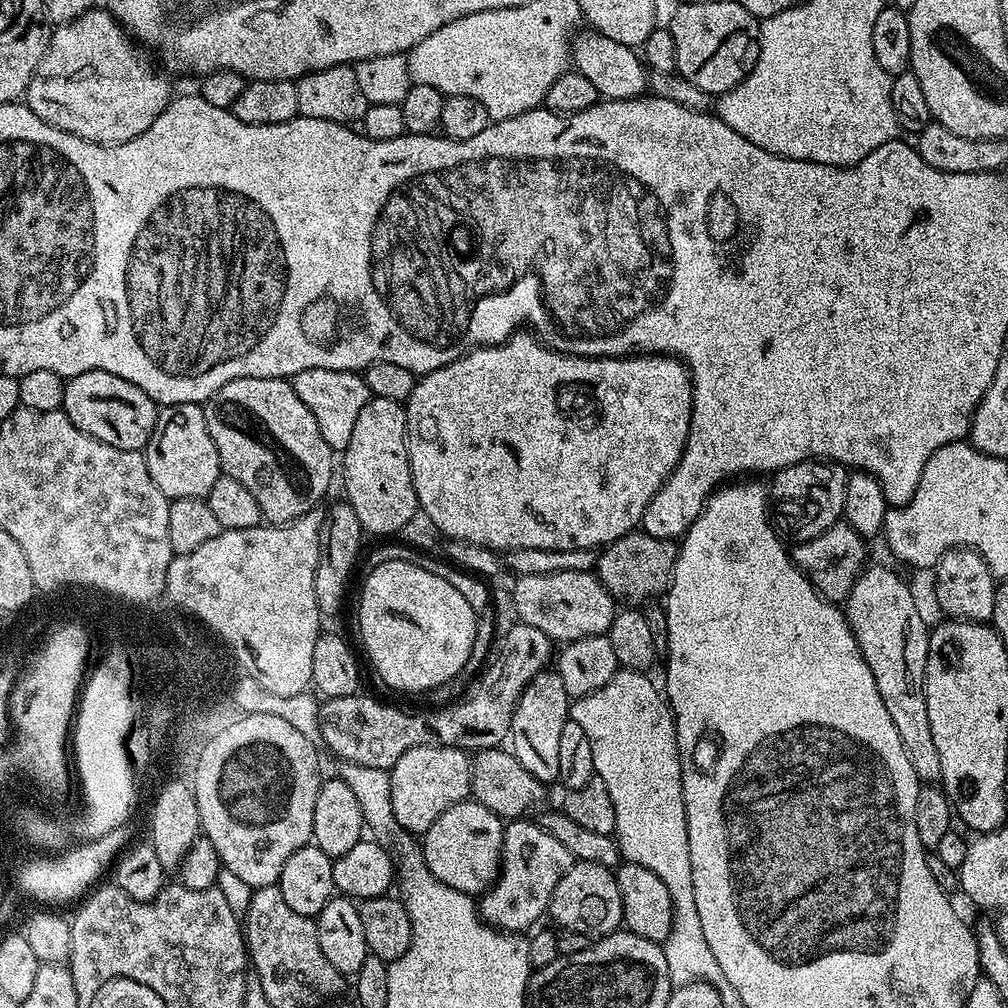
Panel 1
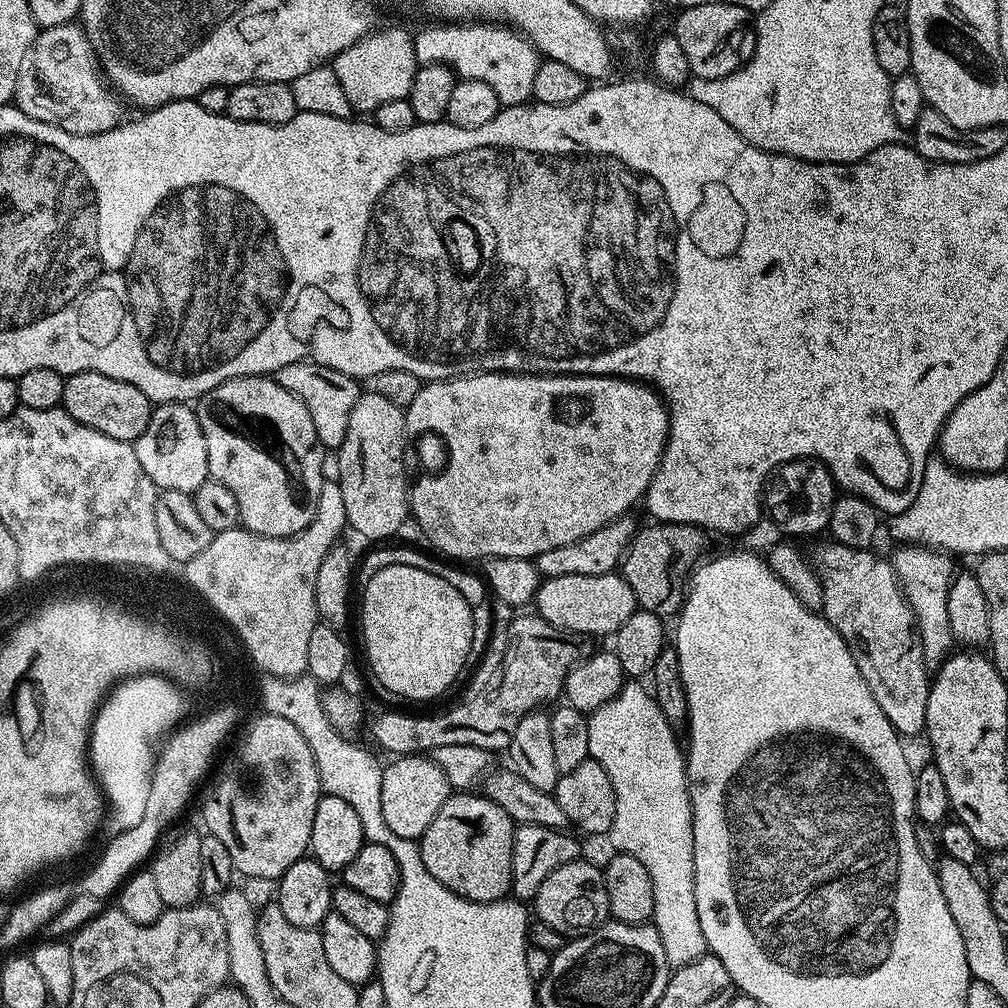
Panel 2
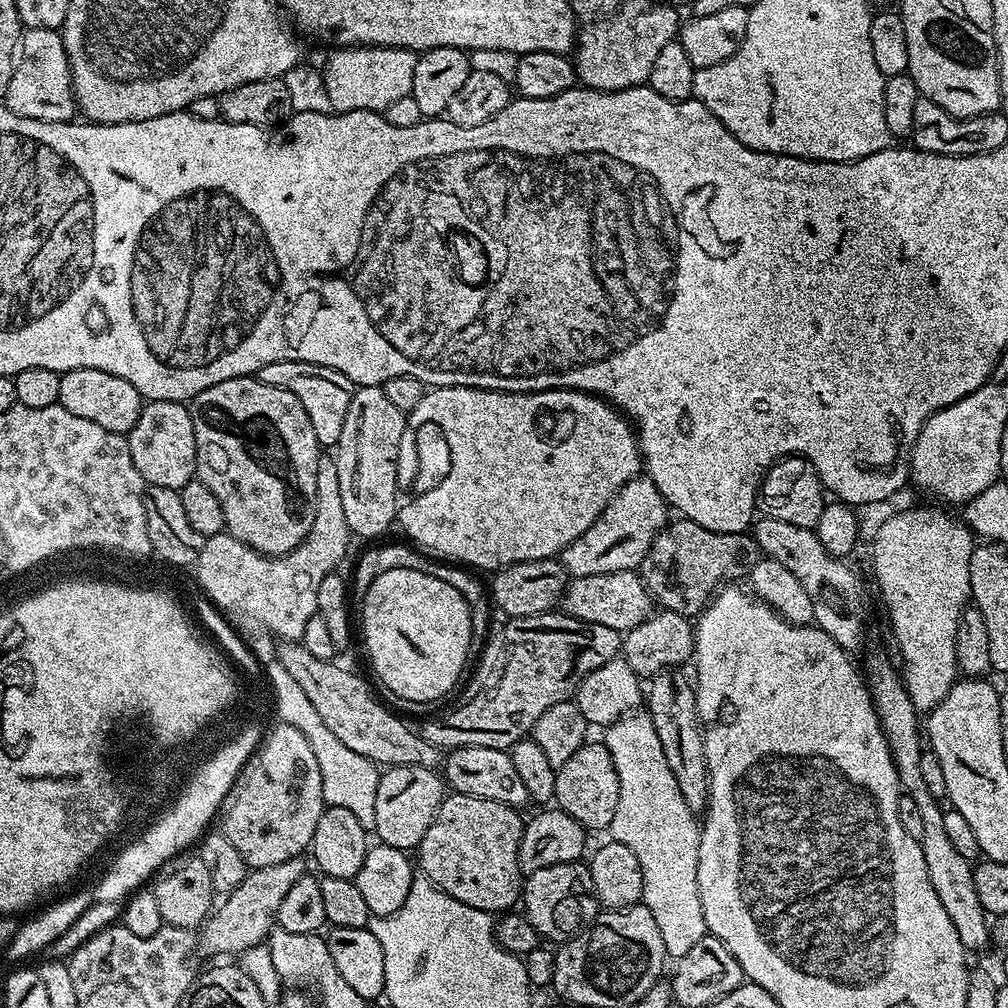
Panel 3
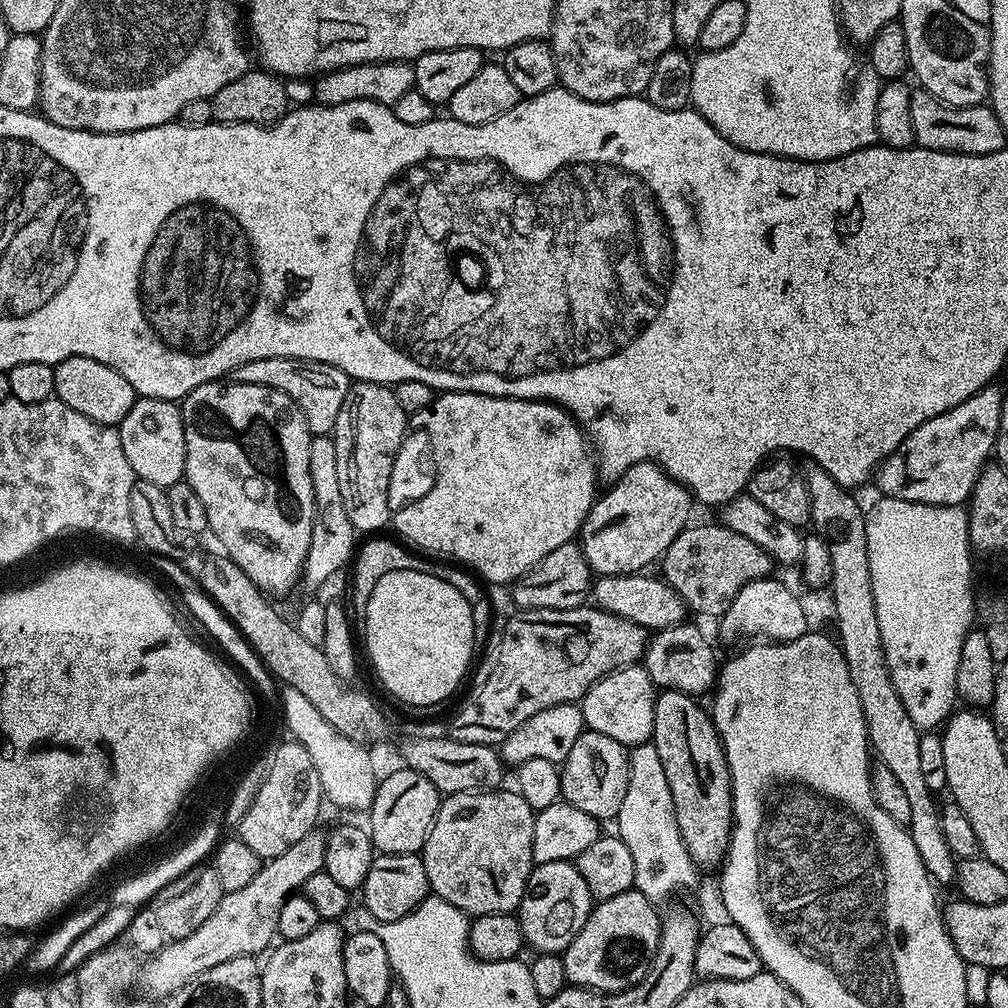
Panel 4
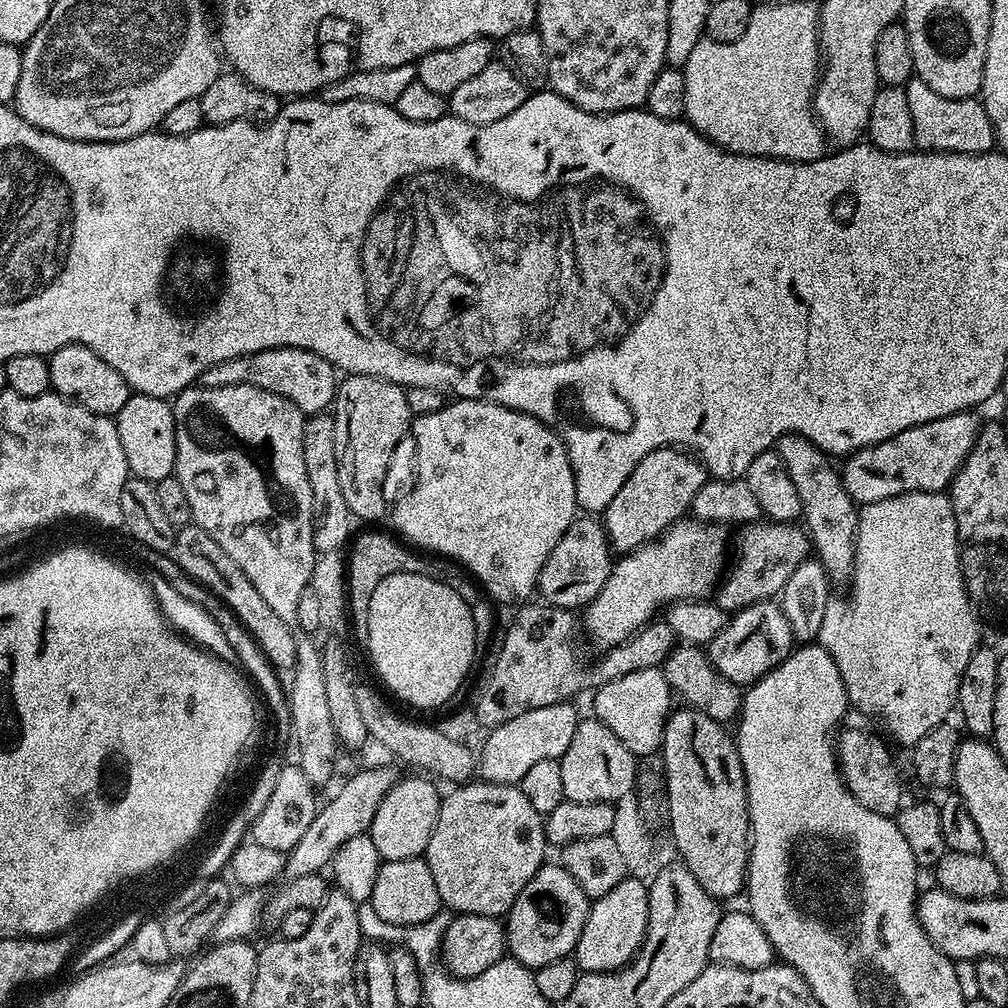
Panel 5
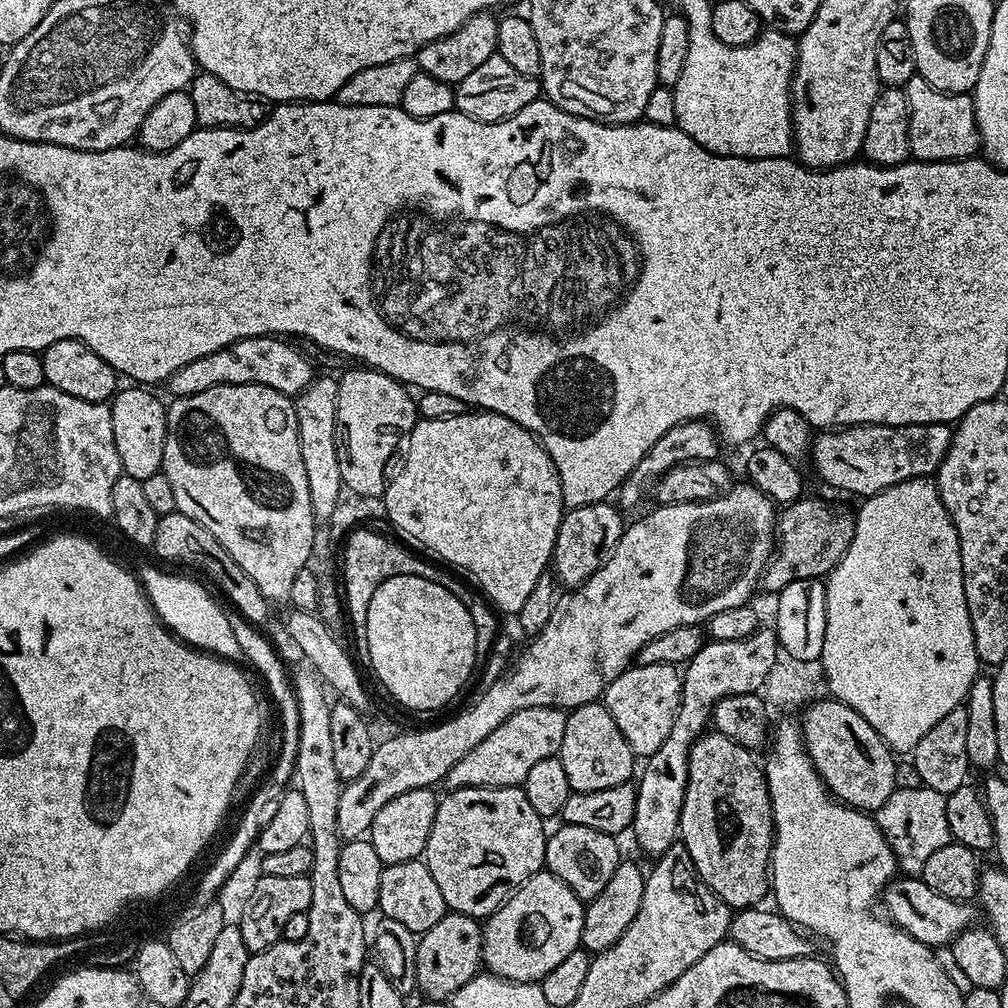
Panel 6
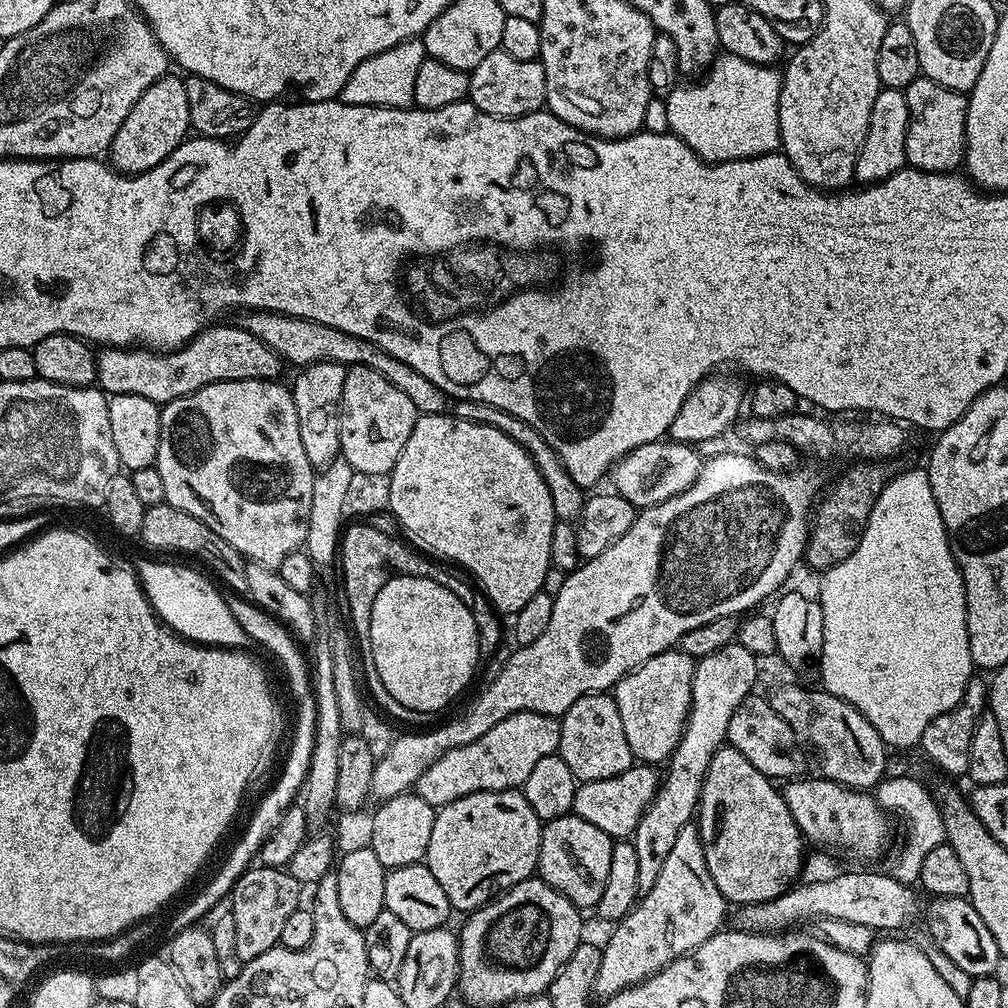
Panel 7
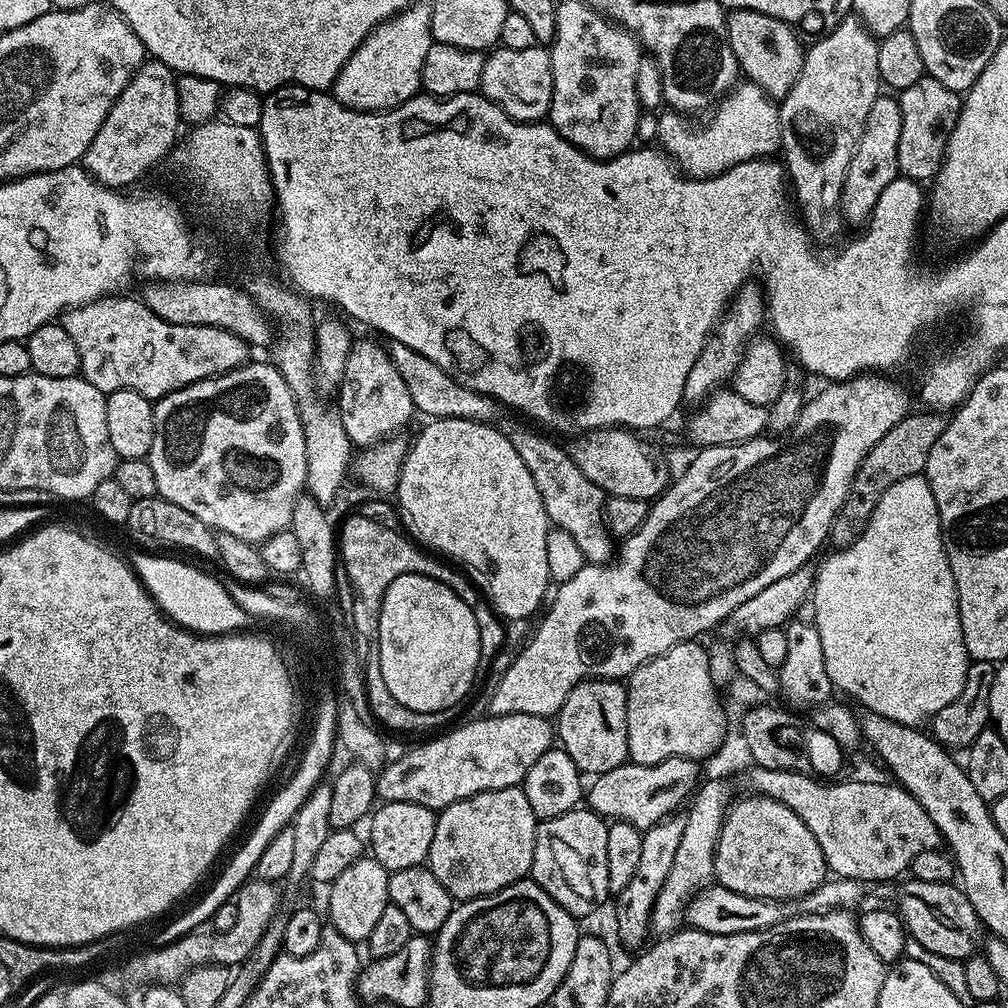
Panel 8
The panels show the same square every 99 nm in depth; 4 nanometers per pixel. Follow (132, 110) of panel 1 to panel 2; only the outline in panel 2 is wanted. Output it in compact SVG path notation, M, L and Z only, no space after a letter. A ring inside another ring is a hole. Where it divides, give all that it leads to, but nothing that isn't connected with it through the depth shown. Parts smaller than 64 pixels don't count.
M79 23L37 31L35 42L26 58L22 58L15 107L38 122L56 124L62 130L79 136L97 136L120 127L122 117L120 104L116 101L117 93L108 92L107 86L100 81L95 59L92 41Z

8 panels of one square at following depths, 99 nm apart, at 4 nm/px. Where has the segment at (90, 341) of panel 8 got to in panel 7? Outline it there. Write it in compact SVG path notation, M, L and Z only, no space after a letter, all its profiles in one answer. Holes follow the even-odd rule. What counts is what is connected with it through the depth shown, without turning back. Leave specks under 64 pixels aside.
M217 323L202 332L197 332L193 340L189 340L183 348L157 354L152 350L125 350L105 347L96 358L96 384L108 396L118 394L138 394L142 398L150 398L150 402L161 406L172 400L182 398L186 394L194 394L202 390L202 386L210 386L214 382L234 382L235 380L276 380L279 377L282 361L266 342L258 342L254 334L239 326Z

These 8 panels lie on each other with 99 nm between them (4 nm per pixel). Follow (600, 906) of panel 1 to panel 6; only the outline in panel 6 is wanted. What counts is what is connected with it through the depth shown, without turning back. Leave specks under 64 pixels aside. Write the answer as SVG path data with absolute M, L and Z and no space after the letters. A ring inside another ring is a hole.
M547 870L535 872L501 908L483 921L483 967L503 980L523 984L543 980L554 966L558 966L558 962L581 947L585 907L585 901L579 900L562 878Z

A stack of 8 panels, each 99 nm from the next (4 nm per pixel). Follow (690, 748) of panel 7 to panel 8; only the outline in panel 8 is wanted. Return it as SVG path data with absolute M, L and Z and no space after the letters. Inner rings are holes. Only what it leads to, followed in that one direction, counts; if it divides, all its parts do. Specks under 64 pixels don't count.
M680 814L666 816L654 826L643 829L642 851L640 851L638 866L634 870L634 878L630 878L626 890L617 892L614 896L616 932L620 935L621 942L628 948L639 949L649 939L647 936L650 936L654 902L658 898L658 890L662 890L666 882L666 874L670 874L670 866L674 866L674 854L682 842L683 829L684 816Z

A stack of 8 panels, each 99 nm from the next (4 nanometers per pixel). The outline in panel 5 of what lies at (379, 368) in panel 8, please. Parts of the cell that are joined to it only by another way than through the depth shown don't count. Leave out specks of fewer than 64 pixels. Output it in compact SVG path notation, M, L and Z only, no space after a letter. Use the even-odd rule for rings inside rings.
M345 375L339 381L334 401L334 454L338 454L338 482L349 513L357 521L376 520L384 512L384 483L392 464L392 451L403 436L407 437L414 417L406 402L406 391L377 376Z

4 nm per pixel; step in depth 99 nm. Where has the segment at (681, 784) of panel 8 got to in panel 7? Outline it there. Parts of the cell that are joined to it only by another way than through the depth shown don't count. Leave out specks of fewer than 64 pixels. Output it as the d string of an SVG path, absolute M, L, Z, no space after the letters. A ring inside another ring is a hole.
M633 763L622 774L614 778L586 780L576 785L572 812L578 818L586 818L586 822L594 822L598 830L613 838L628 838L635 832L642 814L656 797L660 788L661 773L651 764Z

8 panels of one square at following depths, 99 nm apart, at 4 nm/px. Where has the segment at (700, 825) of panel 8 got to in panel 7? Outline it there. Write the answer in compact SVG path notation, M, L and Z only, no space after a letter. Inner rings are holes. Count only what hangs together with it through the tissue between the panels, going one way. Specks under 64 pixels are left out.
M695 823L682 826L654 886L637 899L636 907L628 915L615 921L616 929L609 934L608 941L603 941L595 995L607 998L640 984L679 956L702 946L702 942L721 931L724 908L724 895L714 886L710 870L706 870L699 827Z

